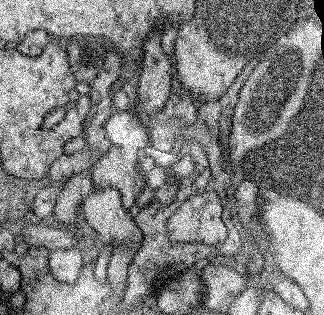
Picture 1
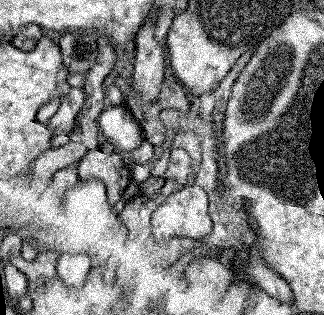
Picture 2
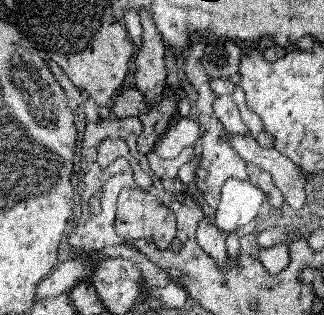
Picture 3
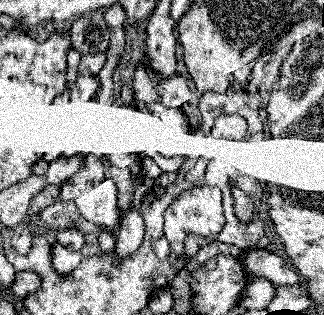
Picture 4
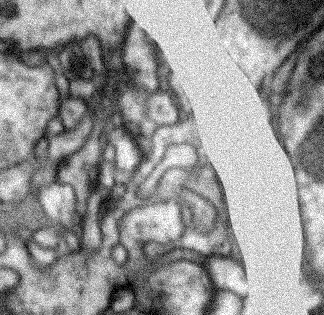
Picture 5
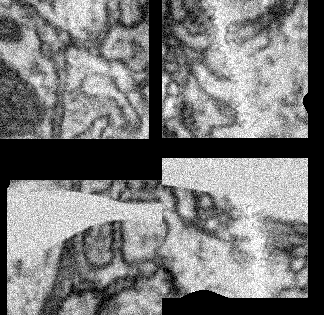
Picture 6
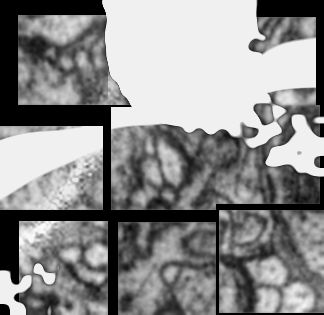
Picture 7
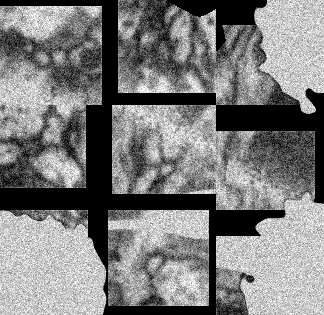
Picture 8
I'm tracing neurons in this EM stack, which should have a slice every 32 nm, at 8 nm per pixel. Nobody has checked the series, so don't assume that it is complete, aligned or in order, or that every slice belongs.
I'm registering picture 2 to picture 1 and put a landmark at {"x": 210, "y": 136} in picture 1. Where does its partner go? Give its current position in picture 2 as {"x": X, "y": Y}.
{"x": 203, "y": 130}

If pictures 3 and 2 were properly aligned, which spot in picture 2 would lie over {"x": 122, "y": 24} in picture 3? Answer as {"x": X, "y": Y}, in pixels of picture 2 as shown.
{"x": 177, "y": 14}

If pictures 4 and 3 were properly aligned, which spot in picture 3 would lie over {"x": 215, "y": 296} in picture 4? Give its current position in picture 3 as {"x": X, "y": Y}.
{"x": 123, "y": 295}

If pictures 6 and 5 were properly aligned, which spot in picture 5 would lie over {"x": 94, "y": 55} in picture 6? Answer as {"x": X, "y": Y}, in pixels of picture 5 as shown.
{"x": 183, "y": 120}

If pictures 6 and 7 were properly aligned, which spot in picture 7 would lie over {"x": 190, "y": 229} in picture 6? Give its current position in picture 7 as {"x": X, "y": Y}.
{"x": 140, "y": 271}

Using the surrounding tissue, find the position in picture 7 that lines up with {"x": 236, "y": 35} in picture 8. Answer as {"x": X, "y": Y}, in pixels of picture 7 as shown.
{"x": 263, "y": 24}

